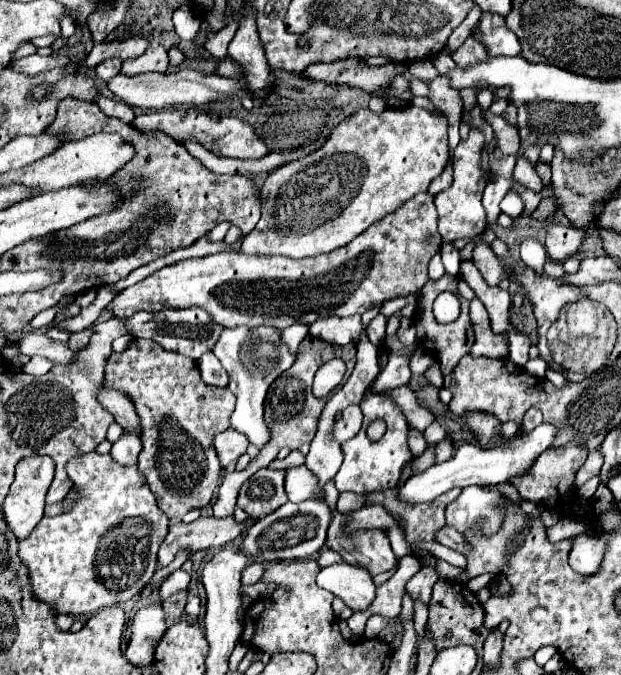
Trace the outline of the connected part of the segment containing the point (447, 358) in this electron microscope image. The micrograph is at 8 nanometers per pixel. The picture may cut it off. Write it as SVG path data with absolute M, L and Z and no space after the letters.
M443 276L441 280L429 280L425 284L425 288L419 292L419 298L417 298L417 314L415 316L415 328L417 328L417 338L419 338L419 344L423 348L427 348L433 356L439 358L439 364L441 364L441 372L443 376L451 374L453 366L459 364L459 360L469 354L471 346L473 346L473 330L471 330L471 320L469 320L469 300L465 300L461 294L459 294L459 300L461 300L461 316L451 322L451 324L439 324L431 312L433 308L433 302L435 298L439 296L439 292L443 290L451 290L451 276Z

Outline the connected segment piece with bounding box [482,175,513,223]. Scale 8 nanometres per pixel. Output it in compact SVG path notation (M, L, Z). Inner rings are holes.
M493 176L485 187L482 197L482 204L486 211L487 223L495 222L501 213L500 202L513 185L513 178Z

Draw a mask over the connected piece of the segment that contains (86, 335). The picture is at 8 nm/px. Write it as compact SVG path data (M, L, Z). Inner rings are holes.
M93 328L75 332L75 334L71 336L71 340L69 340L69 348L71 348L71 350L83 350L83 348L87 348L91 334L93 334Z

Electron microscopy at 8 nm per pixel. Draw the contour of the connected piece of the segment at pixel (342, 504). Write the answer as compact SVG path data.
M351 491L341 492L337 502L337 510L341 513L349 513L361 509L365 505L365 497L353 494Z

